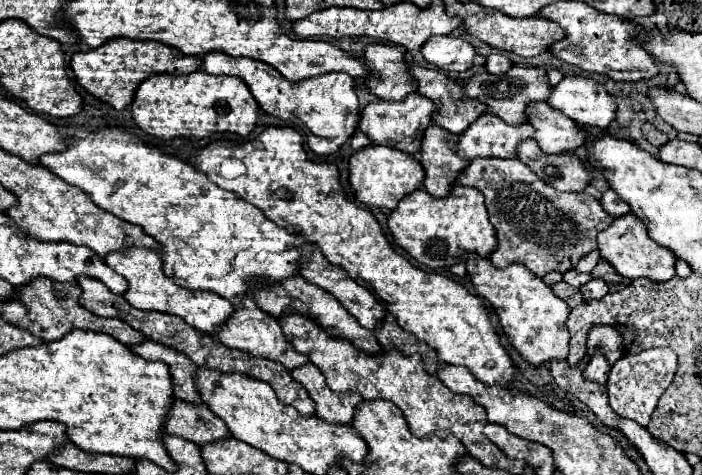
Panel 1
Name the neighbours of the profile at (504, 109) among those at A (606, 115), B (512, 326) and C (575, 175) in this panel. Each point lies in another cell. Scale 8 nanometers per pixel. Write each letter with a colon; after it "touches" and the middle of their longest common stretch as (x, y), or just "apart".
A: touches (548, 93)
B: apart
C: apart

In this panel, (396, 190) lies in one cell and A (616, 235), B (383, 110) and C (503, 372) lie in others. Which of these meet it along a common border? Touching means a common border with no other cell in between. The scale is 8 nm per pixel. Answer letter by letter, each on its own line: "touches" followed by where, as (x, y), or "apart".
A: apart
B: touches (393, 147)
C: touches (362, 204)

